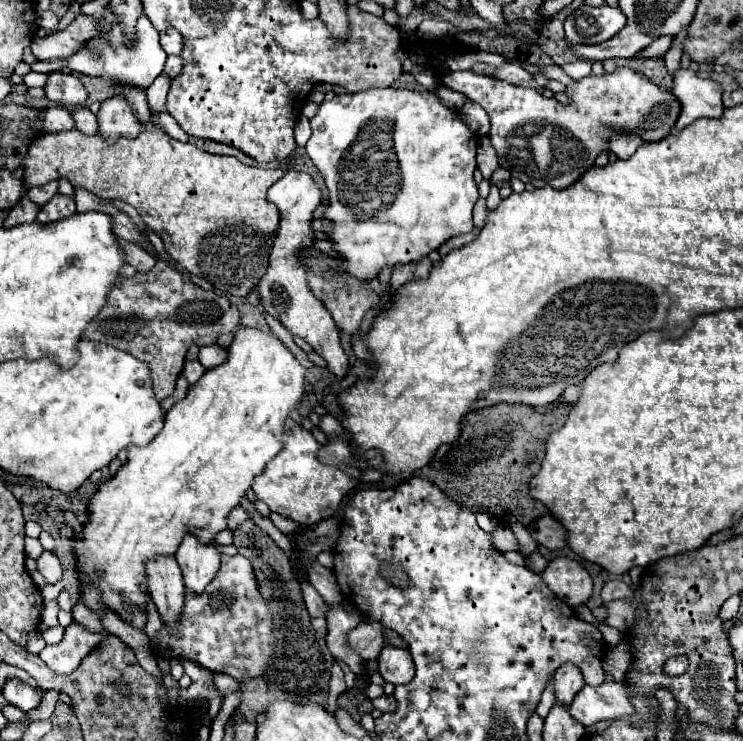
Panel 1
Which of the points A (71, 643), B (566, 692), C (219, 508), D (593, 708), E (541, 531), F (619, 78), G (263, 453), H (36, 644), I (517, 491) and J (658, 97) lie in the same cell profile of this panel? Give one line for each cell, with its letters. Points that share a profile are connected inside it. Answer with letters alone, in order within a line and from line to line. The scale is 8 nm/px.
A
B
C G
D
E
F J
H
I

